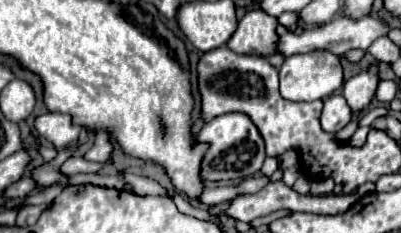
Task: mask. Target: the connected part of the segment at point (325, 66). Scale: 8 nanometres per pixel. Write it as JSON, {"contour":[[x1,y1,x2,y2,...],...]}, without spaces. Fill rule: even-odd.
{"contour":[[315,50,315,52,307,52,307,54,295,54,295,56,287,56,281,70,281,96,287,100,323,100,325,96,331,96,337,88,343,86,343,66,341,66,341,58,335,56,333,52,327,50]]}

